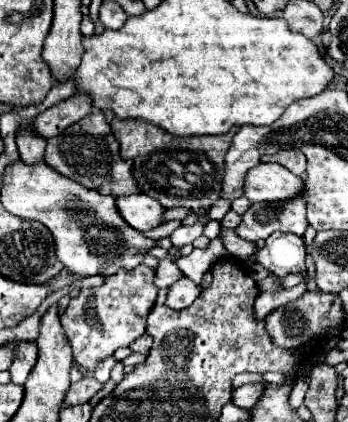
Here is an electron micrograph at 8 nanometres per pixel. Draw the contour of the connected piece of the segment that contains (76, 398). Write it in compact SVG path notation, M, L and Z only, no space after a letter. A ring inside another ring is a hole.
M84 376L82 380L70 384L66 396L64 396L64 402L62 406L78 406L78 404L86 404L90 402L90 398L102 388L102 384L92 378L92 376Z

